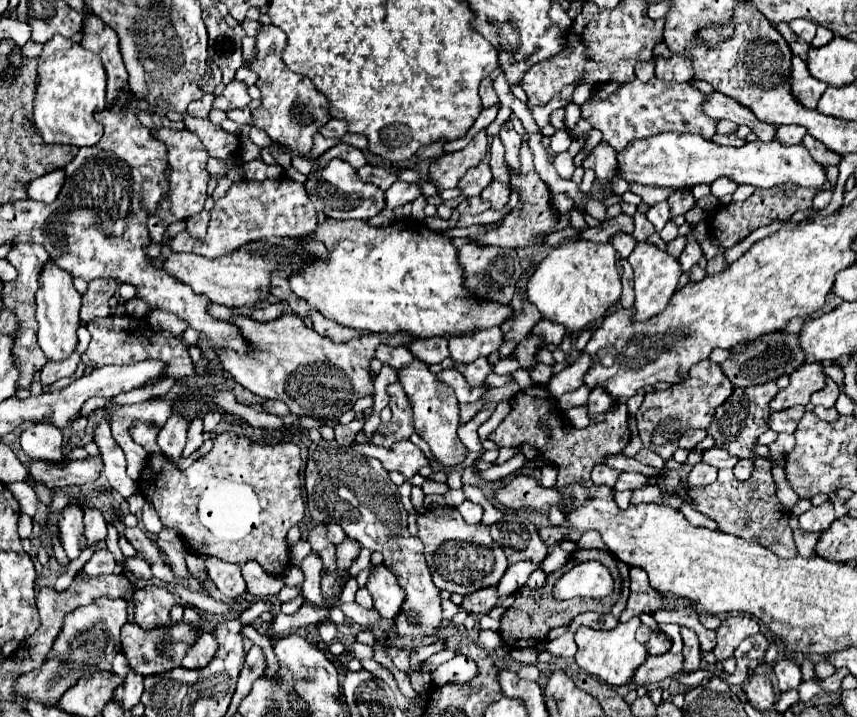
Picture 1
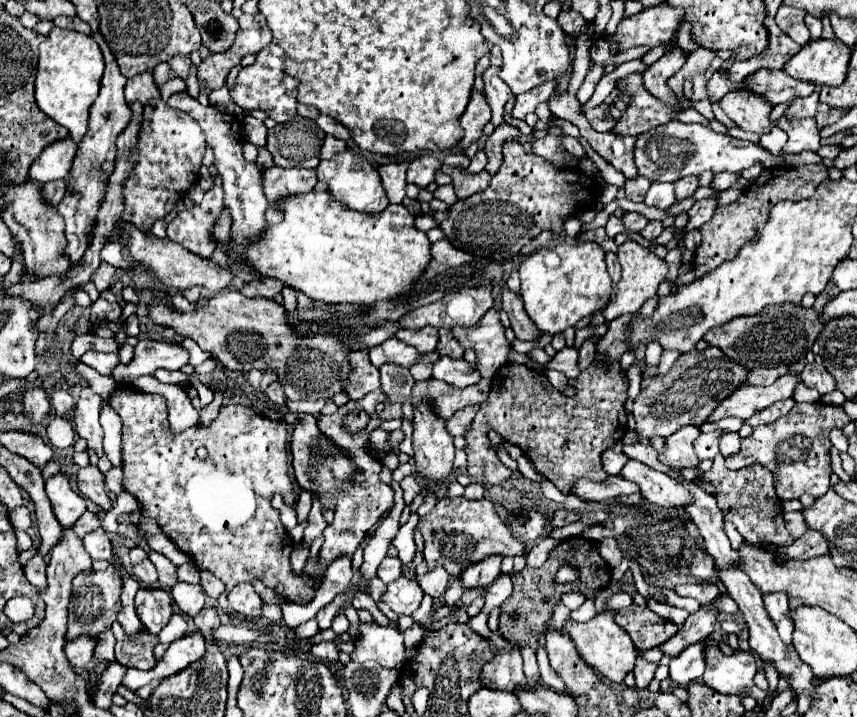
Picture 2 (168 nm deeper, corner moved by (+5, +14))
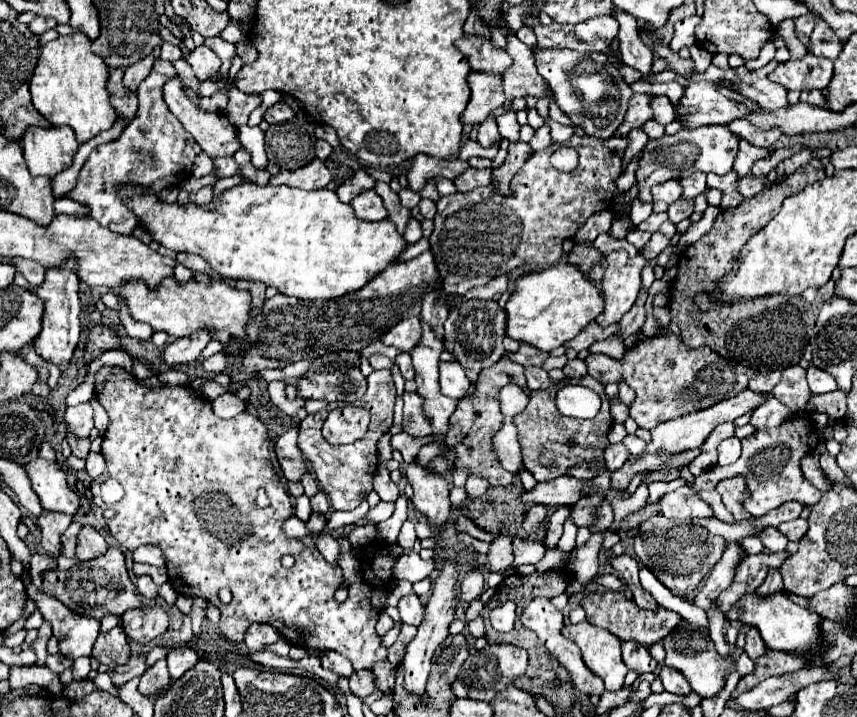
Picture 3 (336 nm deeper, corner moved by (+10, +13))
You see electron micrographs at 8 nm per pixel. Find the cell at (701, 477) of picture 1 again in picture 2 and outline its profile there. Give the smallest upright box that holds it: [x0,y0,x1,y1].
[695,429,721,459]

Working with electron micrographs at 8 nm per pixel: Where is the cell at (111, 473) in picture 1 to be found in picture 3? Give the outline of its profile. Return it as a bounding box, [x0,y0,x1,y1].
[66,402,94,438]

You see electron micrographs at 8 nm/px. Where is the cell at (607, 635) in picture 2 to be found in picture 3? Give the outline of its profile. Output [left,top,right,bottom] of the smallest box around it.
[562,620,628,690]

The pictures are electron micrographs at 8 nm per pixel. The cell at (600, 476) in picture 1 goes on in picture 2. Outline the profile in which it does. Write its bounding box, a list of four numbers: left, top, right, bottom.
[601,441,629,475]

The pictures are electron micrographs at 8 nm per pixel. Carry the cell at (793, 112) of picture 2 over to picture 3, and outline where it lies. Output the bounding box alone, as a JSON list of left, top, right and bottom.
[800,90,826,106]

